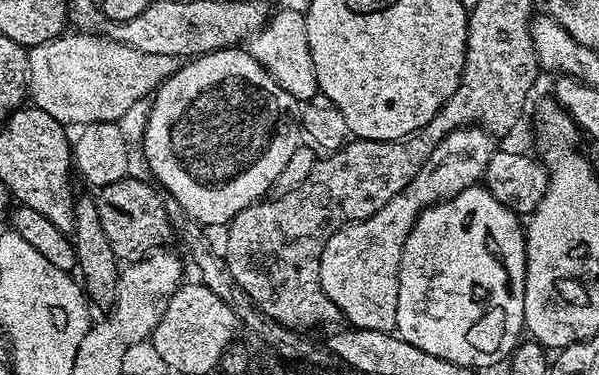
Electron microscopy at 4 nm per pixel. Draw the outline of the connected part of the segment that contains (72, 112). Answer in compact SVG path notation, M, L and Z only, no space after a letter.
M63 34L57 36L54 40L44 42L40 46L29 49L28 52L28 96L32 101L33 107L40 110L48 110L48 114L52 114L52 118L56 118L63 126L85 126L88 124L99 124L100 122L108 122L113 124L121 121L121 116L126 116L142 99L149 97L158 91L160 85L170 77L173 72L179 68L180 64L177 59L168 54L144 54L144 50L136 50L132 46L122 44L118 40L110 39L106 34L74 34L78 36L70 36L71 34Z

